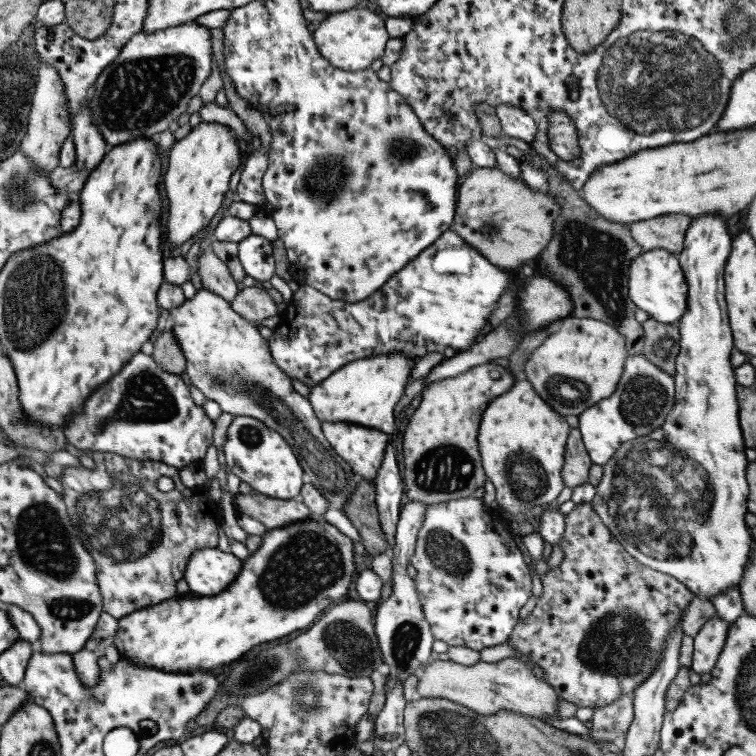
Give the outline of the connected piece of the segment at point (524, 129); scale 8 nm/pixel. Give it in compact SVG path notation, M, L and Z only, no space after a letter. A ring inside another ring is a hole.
M509 105L494 106L495 116L498 118L500 132L505 136L519 138L530 144L536 133L533 119L520 108Z

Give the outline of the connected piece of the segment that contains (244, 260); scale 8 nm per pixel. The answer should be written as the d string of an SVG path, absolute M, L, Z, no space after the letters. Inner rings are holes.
M252 233L237 243L237 258L244 273L251 276L258 284L263 280L269 280L274 274L270 243L263 236L255 236Z

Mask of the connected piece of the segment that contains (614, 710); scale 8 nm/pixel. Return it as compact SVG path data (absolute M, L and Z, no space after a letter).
M632 693L622 694L613 704L594 710L590 719L592 727L589 728L589 735L586 735L586 738L597 746L597 740L620 743L627 734L631 719Z

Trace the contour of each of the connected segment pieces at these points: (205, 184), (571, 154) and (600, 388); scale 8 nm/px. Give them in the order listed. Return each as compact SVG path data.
M201 121L170 146L163 186L169 214L165 220L166 237L171 246L181 245L209 224L228 190L229 176L240 166L240 156L234 133L218 122Z
M549 111L546 119L549 148L563 161L577 159L580 152L573 121L563 111Z
M567 316L559 330L547 336L529 356L521 377L531 382L533 390L557 414L577 416L616 389L626 357L624 338L611 325L592 318Z

